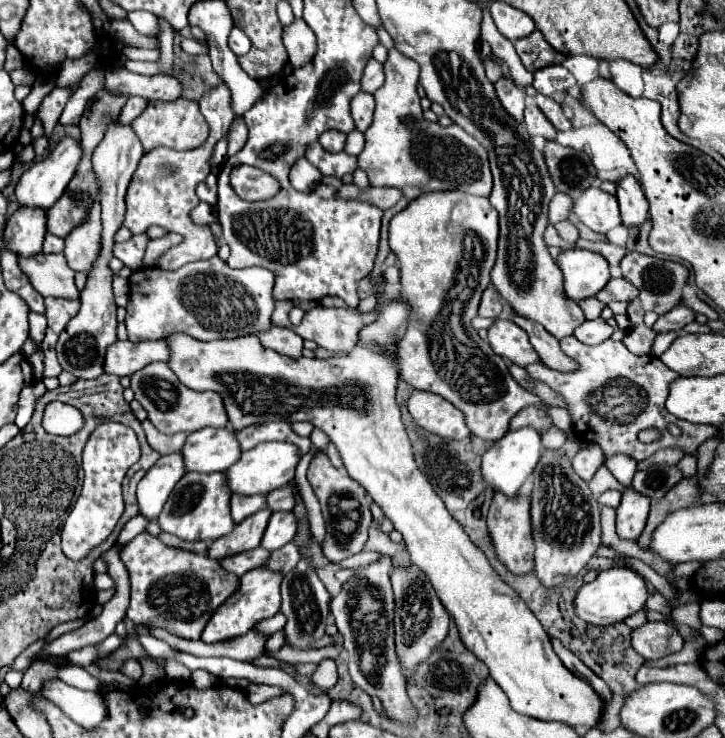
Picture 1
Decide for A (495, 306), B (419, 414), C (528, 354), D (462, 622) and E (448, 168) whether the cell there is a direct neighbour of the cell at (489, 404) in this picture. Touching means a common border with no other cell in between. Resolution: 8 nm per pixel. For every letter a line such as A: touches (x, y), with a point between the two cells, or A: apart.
A: touches (480, 299)
B: touches (450, 403)
C: touches (496, 353)
D: touches (402, 334)
E: touches (450, 189)

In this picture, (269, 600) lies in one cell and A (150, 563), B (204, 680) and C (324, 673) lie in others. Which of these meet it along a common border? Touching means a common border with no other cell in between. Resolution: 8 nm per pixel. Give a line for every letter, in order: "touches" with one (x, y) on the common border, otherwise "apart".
A: touches (219, 607)
B: apart
C: apart

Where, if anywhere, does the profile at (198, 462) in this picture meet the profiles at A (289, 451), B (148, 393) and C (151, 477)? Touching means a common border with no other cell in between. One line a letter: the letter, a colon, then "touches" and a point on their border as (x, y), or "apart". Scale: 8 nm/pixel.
A: touches (234, 462)
B: touches (207, 427)
C: touches (182, 462)

